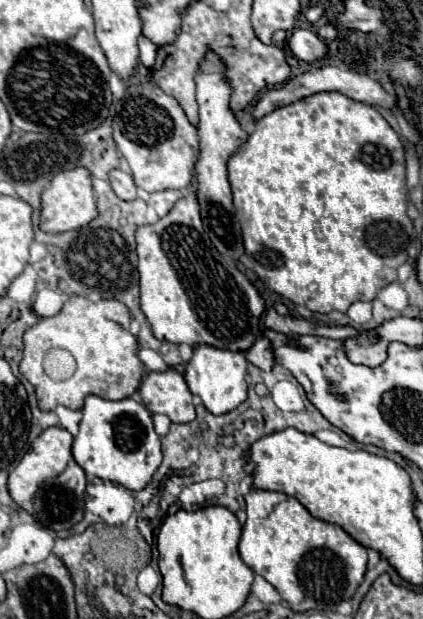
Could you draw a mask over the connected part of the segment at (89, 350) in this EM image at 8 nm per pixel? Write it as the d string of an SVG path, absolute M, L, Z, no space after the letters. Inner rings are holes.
M71 296L59 314L51 318L41 318L31 326L23 340L25 352L21 360L21 374L33 384L41 410L55 410L59 404L71 410L81 410L83 400L89 394L101 396L105 400L129 398L143 380L143 362L139 360L137 338L129 332L131 314L129 308L119 300L91 302L83 296ZM63 348L69 350L77 362L75 374L63 382L55 382L47 374L47 350Z

